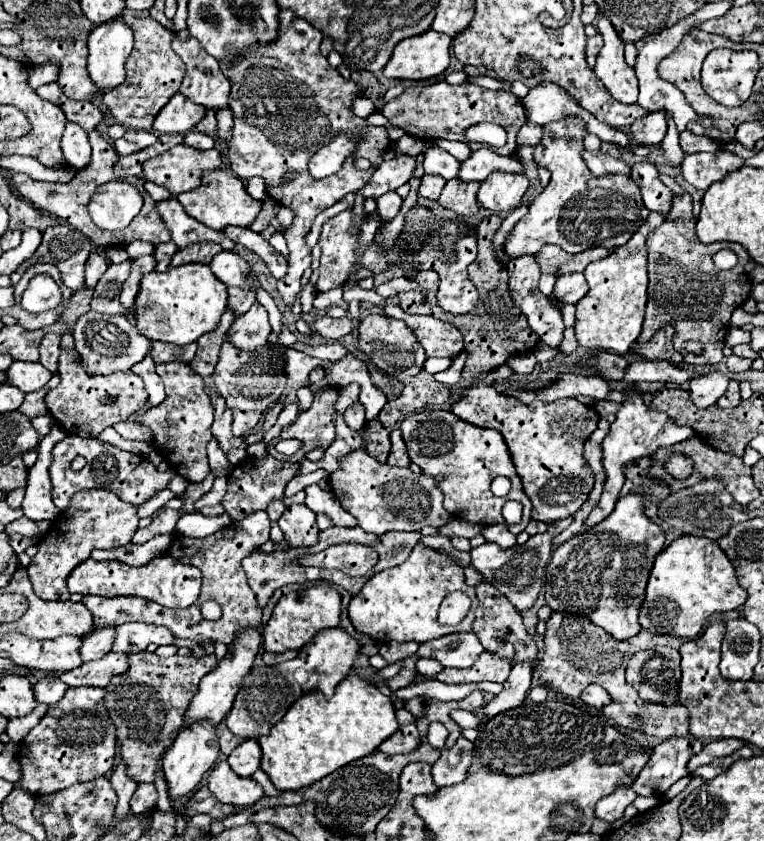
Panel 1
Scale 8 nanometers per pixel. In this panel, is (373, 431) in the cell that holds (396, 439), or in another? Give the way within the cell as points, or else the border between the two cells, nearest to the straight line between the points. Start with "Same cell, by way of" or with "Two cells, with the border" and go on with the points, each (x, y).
Two cells, with the border (387, 462), (392, 445), (390, 441), (390, 432)

